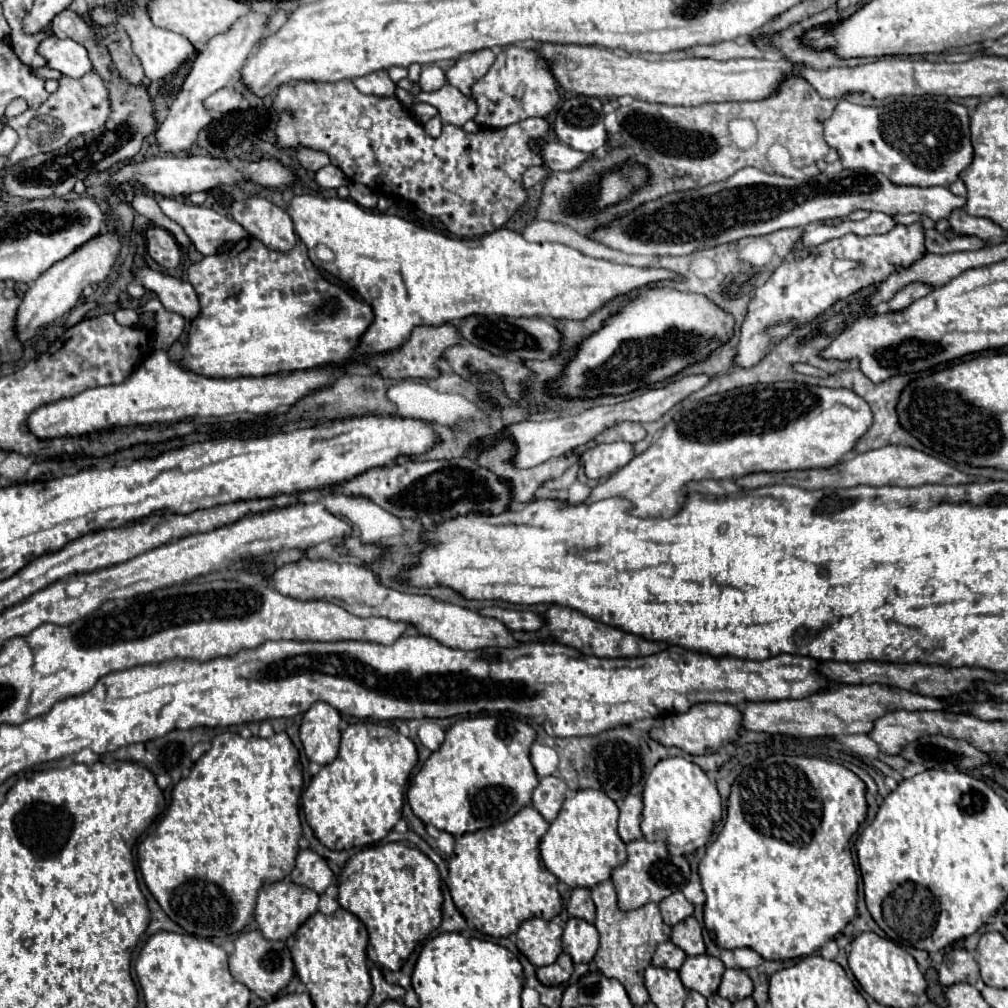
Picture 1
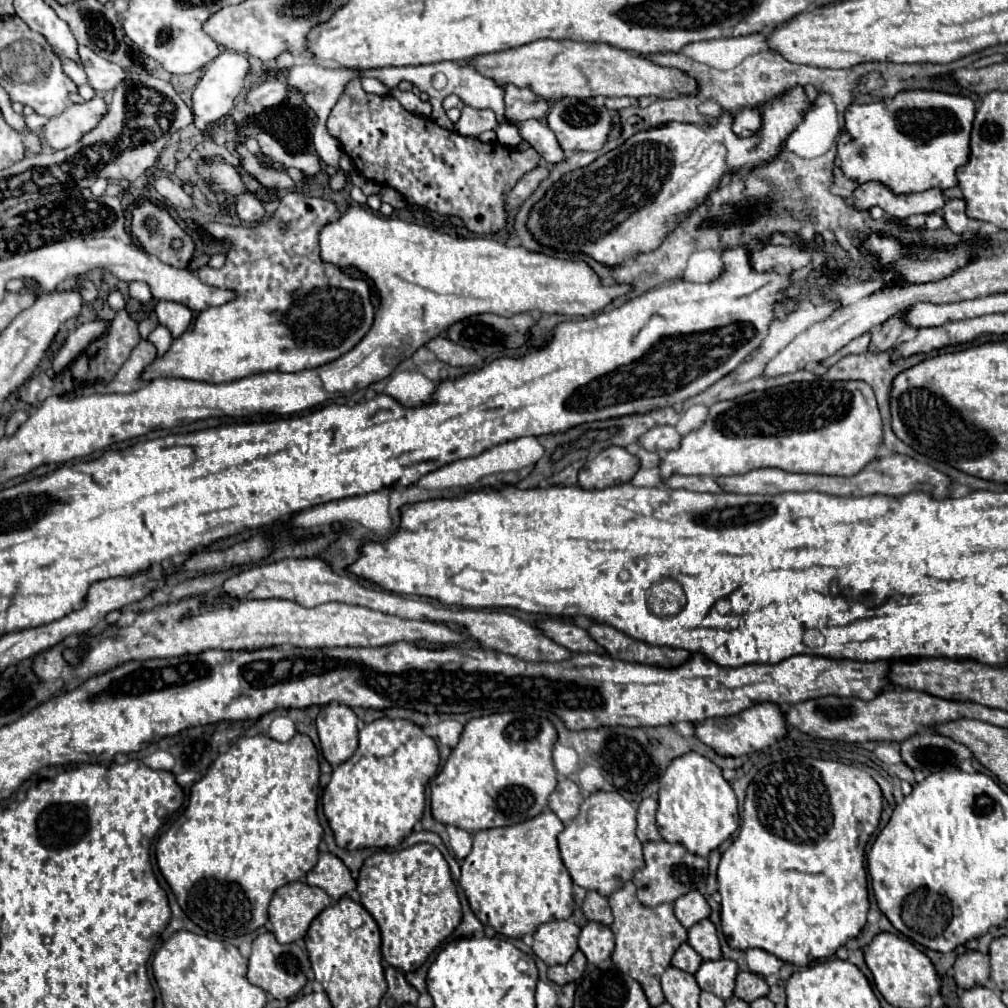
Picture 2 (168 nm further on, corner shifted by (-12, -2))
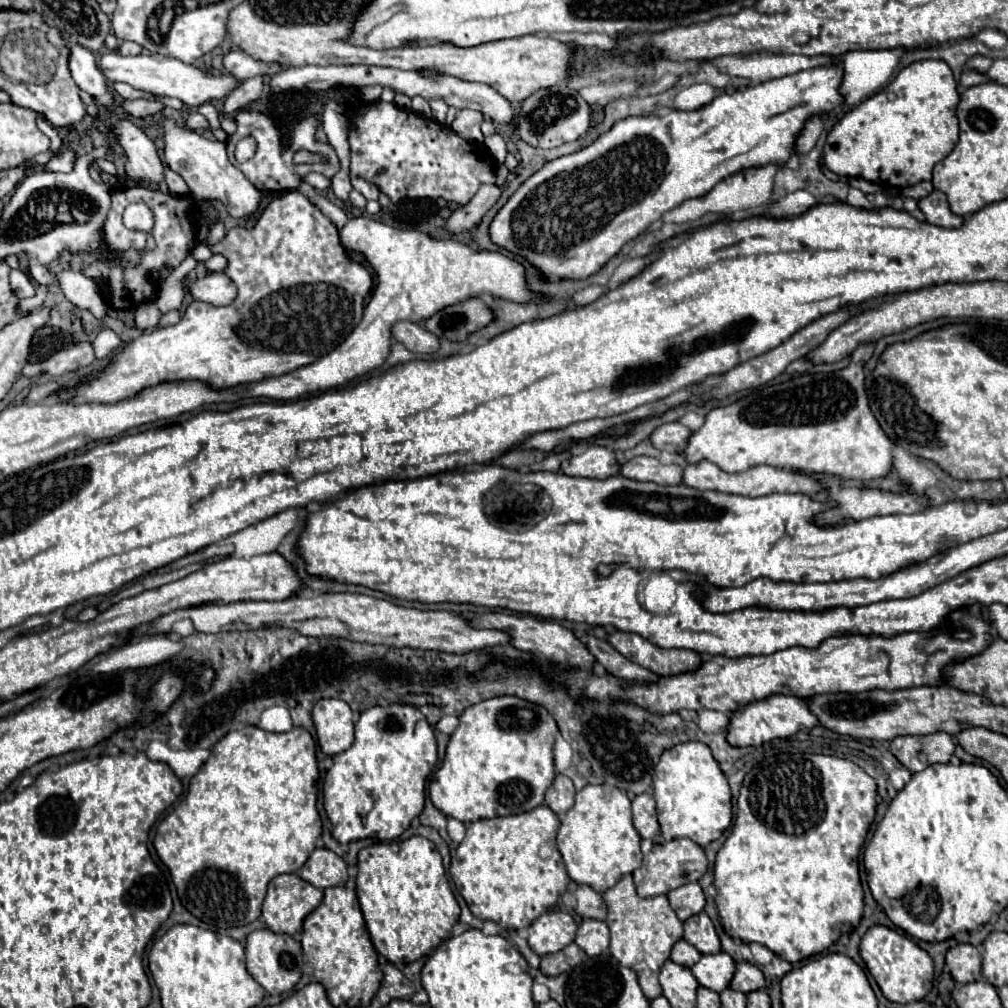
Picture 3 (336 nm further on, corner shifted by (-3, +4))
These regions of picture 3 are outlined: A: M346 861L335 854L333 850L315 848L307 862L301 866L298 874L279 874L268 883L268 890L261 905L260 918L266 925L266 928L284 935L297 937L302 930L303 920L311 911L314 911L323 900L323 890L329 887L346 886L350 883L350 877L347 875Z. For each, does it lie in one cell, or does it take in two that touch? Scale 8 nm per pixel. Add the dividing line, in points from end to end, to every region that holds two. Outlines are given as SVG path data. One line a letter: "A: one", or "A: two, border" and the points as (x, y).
A: two, border (297, 874), (310, 882), (322, 890)

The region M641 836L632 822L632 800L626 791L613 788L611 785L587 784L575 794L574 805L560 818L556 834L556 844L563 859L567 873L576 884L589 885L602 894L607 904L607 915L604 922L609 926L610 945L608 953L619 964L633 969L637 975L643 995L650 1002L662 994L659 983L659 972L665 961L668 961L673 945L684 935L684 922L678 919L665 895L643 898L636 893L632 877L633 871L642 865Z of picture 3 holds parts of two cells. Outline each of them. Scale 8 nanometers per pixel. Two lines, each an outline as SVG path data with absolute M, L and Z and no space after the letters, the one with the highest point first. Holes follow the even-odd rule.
M601 782L587 784L576 792L574 805L561 816L556 834L557 849L570 879L589 885L599 894L642 865L641 840L633 827L631 795Z
M632 874L622 875L616 885L604 891L602 896L607 904L604 922L610 932L607 951L619 964L633 969L643 995L650 1002L662 994L659 972L663 963L669 960L673 945L684 935L684 922L678 919L665 895L639 897Z

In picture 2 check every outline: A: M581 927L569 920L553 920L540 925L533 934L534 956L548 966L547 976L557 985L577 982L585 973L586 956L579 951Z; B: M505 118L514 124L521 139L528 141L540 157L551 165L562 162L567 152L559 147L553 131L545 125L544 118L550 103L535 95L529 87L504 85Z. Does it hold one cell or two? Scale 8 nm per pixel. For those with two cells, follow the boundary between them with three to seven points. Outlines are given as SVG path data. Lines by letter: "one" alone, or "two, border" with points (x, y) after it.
A: two, border (578, 949), (565, 963), (548, 966)
B: two, border (507, 120), (520, 121), (526, 118), (535, 118), (543, 121)

